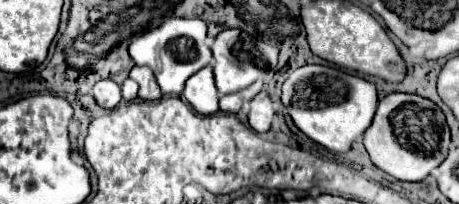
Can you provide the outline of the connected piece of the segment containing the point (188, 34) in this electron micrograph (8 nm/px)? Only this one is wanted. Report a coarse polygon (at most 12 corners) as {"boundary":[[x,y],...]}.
{"boundary":[[167,19],[135,37],[129,55],[163,95],[213,59],[207,25]]}

